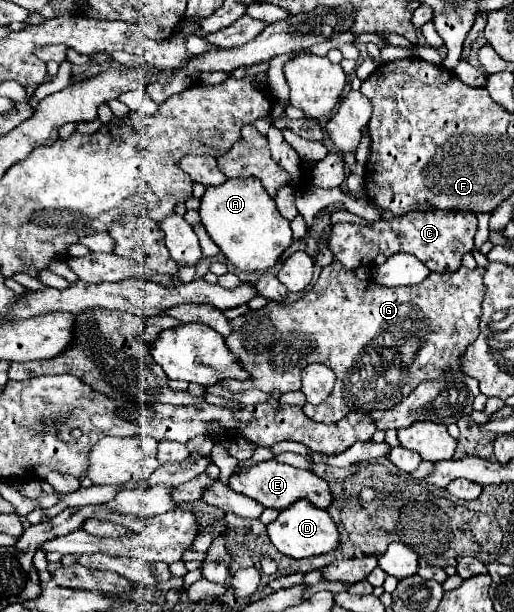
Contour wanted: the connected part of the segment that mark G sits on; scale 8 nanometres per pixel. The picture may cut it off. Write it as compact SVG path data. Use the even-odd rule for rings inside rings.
M333 262L321 270L315 286L305 292L295 304L267 304L261 310L249 310L247 314L231 320L233 334L227 336L227 346L251 372L251 380L237 382L225 380L223 386L231 392L259 388L263 392L289 392L297 390L297 374L313 362L329 366L335 374L333 396L321 406L303 406L303 412L315 422L335 422L347 412L371 412L387 410L407 398L421 382L441 380L445 370L459 370L459 356L463 356L467 344L479 336L481 302L483 302L483 268L469 270L461 266L453 274L431 272L423 282L399 288L379 288L373 280L359 280L353 270Z

